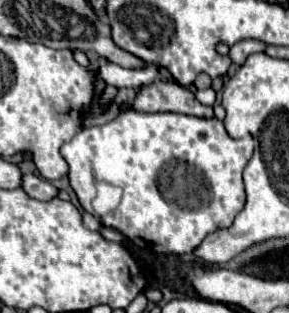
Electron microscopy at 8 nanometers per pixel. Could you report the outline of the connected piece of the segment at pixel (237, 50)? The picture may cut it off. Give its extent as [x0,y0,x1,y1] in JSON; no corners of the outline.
[229,39,265,65]

